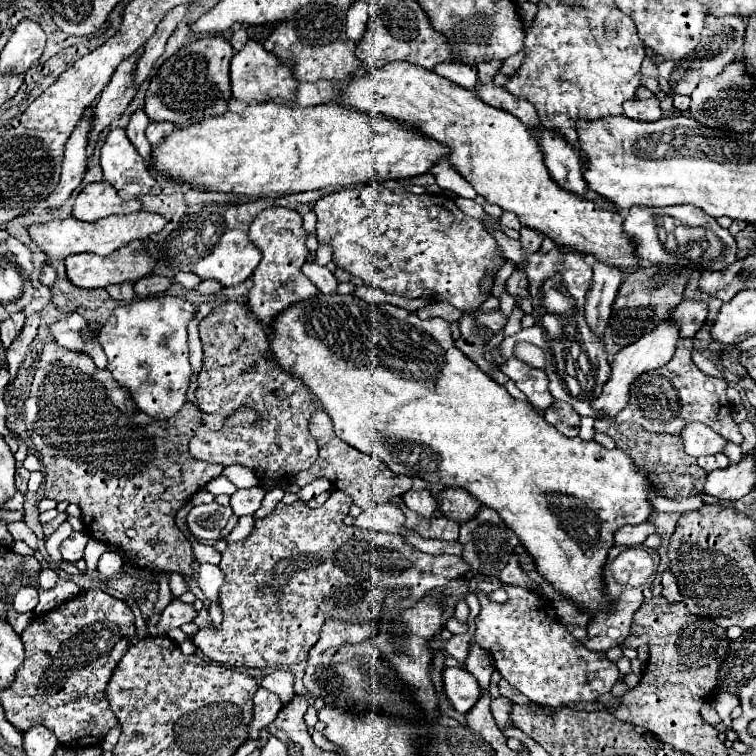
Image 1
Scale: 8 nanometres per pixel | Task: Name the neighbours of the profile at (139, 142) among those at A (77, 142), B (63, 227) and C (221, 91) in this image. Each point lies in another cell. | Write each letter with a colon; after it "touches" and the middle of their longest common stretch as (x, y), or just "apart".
A: apart
B: apart
C: touches (146, 114)

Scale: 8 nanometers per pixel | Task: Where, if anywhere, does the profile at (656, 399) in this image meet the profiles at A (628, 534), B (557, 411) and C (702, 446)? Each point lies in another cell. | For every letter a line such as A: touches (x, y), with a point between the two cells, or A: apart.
A: apart
B: apart
C: touches (707, 426)

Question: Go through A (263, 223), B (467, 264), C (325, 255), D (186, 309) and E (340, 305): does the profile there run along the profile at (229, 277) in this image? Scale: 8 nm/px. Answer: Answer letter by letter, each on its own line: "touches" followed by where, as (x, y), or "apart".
A: touches (249, 229)
B: touches (319, 198)
C: apart
D: apart
E: apart

